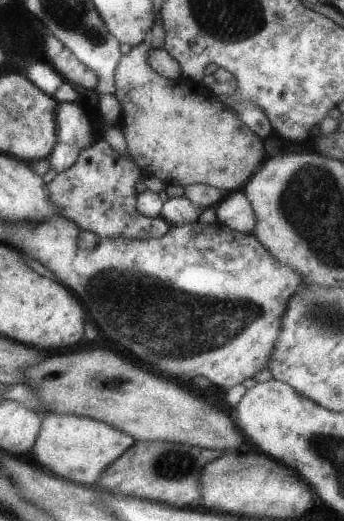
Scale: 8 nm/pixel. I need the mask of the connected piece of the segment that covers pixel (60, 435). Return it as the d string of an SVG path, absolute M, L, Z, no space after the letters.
M51 412L41 419L37 438L29 452L31 458L37 460L34 463L59 478L88 487L94 487L99 473L136 441L128 434L90 418Z

